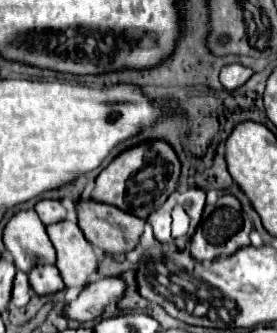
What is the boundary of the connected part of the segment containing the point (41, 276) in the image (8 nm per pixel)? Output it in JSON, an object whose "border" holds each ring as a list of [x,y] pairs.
{"border":[[[50,264],[34,266],[28,272],[28,280],[30,280],[30,286],[36,294],[54,294],[64,288],[64,282],[62,282],[58,268],[50,266]]]}

